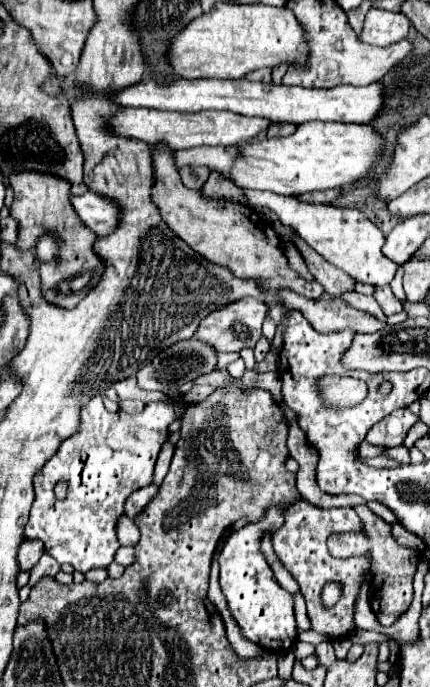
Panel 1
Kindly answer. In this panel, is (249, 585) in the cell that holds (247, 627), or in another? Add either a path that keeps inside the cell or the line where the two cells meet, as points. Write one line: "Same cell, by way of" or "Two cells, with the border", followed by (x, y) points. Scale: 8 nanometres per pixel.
Same cell, by way of (248, 617)

